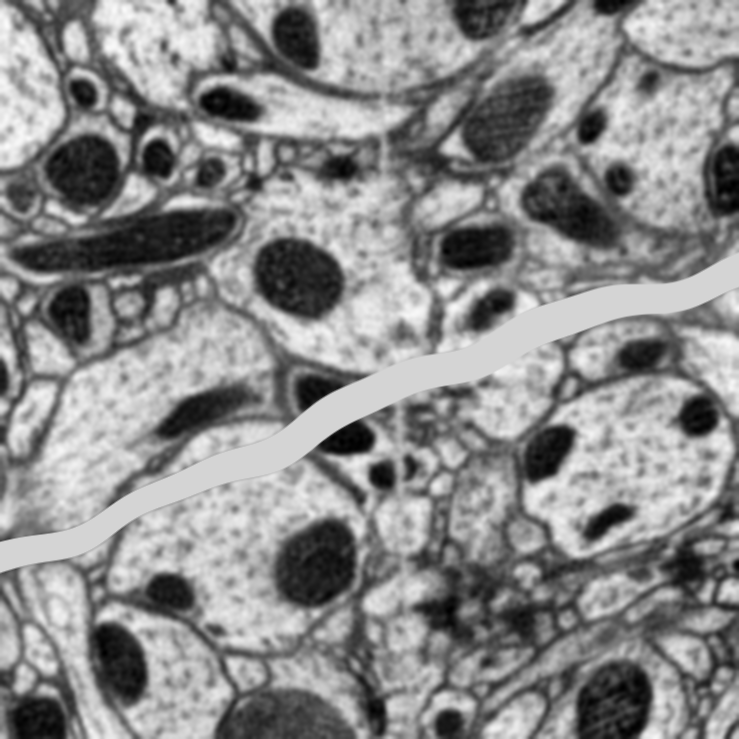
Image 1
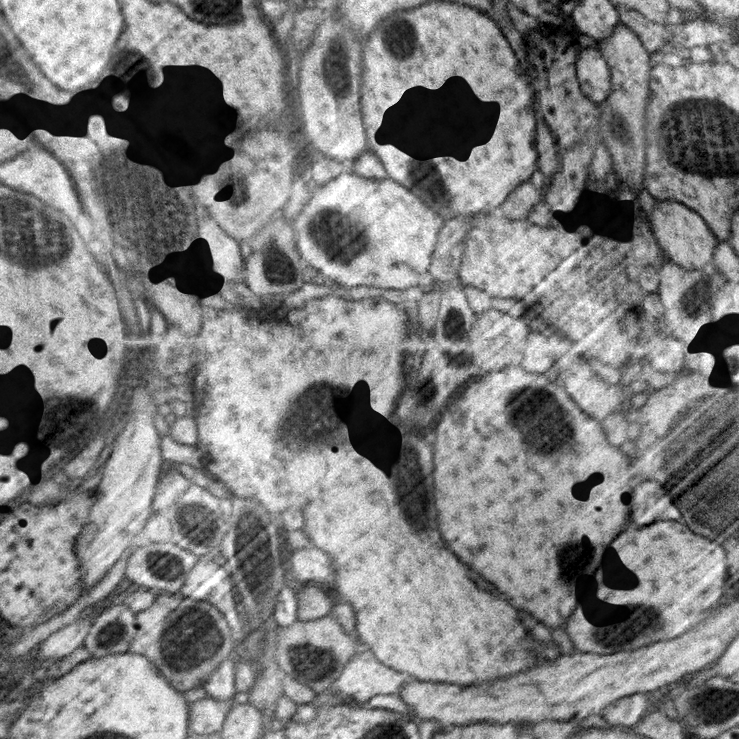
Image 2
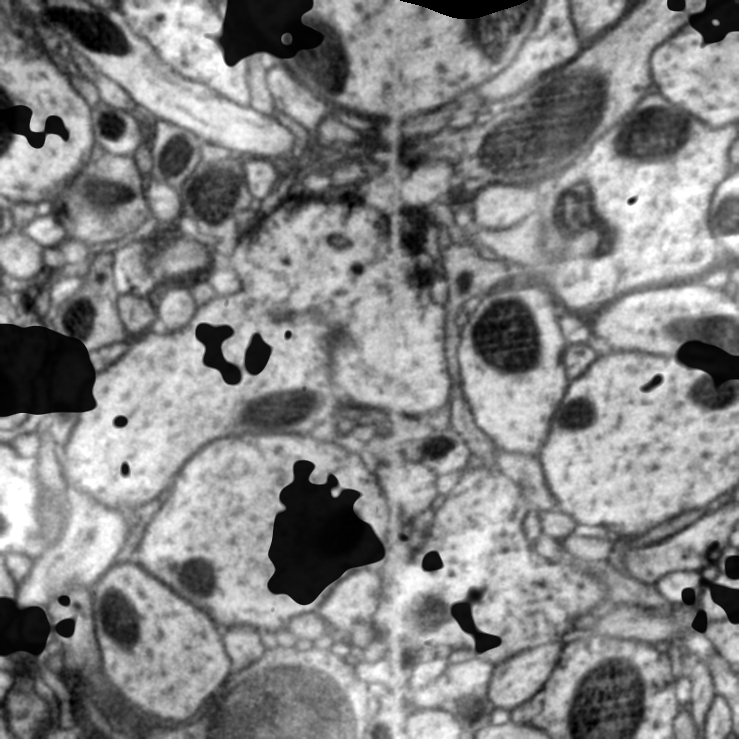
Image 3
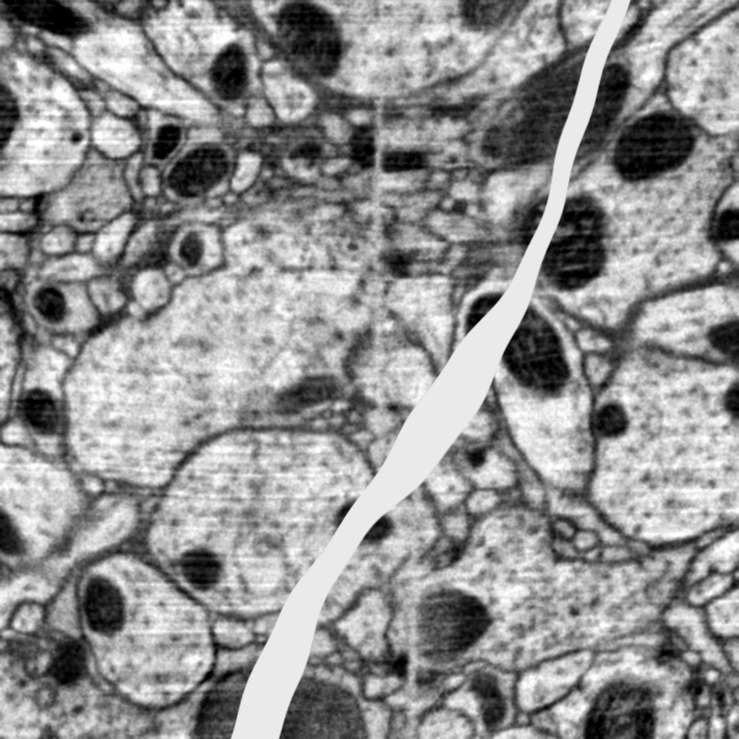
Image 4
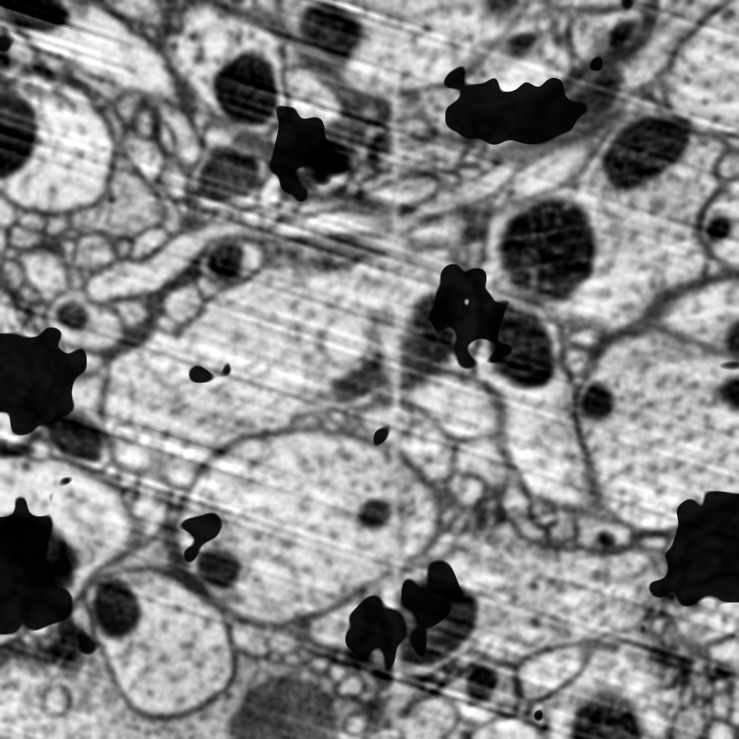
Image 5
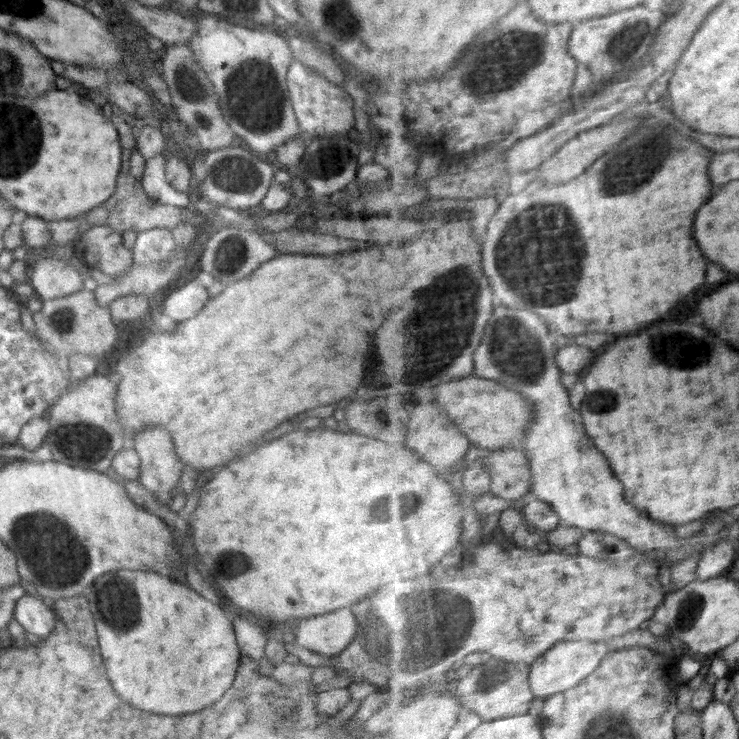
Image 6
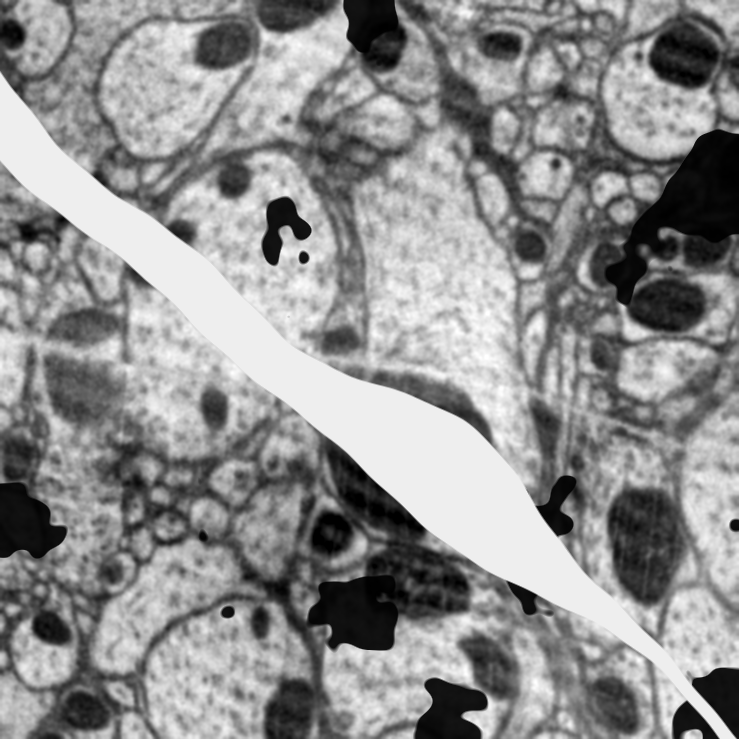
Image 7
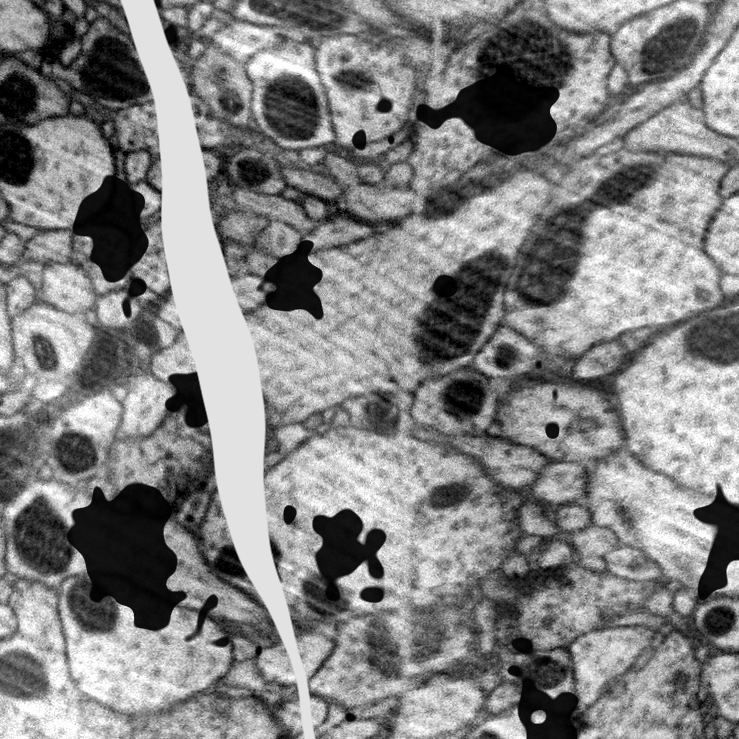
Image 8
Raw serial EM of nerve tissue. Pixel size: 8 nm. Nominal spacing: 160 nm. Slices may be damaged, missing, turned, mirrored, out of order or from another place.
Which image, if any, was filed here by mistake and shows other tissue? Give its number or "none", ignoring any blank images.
none

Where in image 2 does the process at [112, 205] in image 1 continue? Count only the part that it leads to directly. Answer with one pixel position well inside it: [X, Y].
[209, 581]

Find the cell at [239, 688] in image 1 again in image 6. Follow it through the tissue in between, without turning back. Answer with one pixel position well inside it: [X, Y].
[251, 640]

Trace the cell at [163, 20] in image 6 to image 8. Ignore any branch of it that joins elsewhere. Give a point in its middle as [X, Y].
[239, 40]

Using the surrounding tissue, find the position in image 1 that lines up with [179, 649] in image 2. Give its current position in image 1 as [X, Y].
[81, 169]

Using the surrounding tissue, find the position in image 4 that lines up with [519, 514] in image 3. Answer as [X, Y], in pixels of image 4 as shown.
[545, 527]

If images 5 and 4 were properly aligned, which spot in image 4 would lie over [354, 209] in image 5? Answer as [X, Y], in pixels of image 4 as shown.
[333, 198]

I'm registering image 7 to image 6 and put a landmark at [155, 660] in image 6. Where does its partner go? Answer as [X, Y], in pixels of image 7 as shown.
[157, 69]

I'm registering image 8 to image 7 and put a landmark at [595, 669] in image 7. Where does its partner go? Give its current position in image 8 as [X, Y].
[633, 70]

